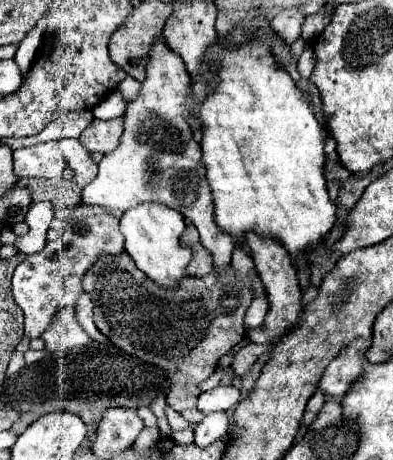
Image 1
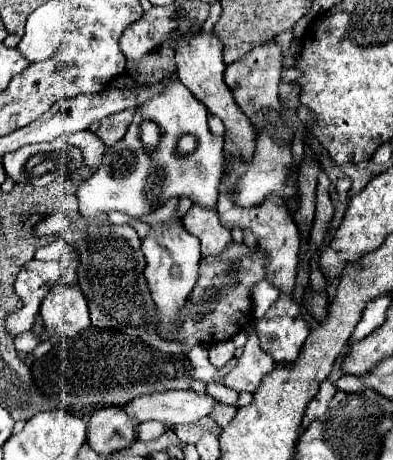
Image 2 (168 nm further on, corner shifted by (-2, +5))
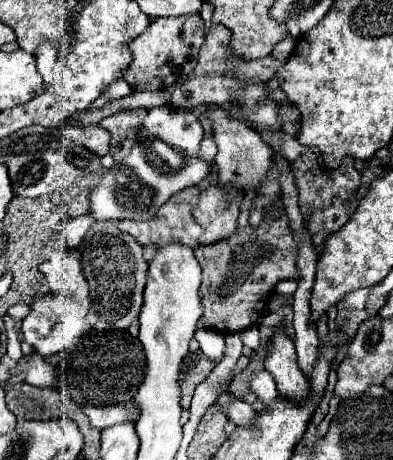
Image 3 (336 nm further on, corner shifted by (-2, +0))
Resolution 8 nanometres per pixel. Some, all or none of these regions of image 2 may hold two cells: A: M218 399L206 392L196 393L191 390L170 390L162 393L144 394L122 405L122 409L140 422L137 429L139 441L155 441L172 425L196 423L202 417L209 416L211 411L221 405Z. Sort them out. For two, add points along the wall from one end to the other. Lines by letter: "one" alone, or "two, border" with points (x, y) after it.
A: two, border (140, 422), (155, 419), (168, 427)

